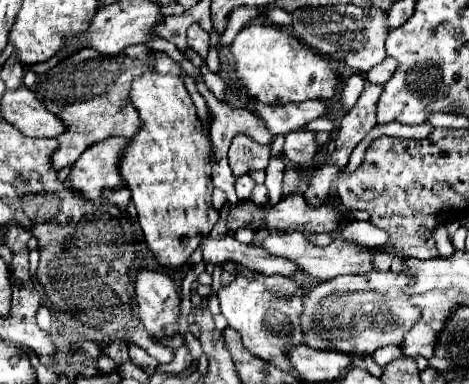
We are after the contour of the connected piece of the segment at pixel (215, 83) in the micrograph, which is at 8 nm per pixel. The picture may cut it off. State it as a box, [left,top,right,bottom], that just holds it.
[200,59,226,101]

